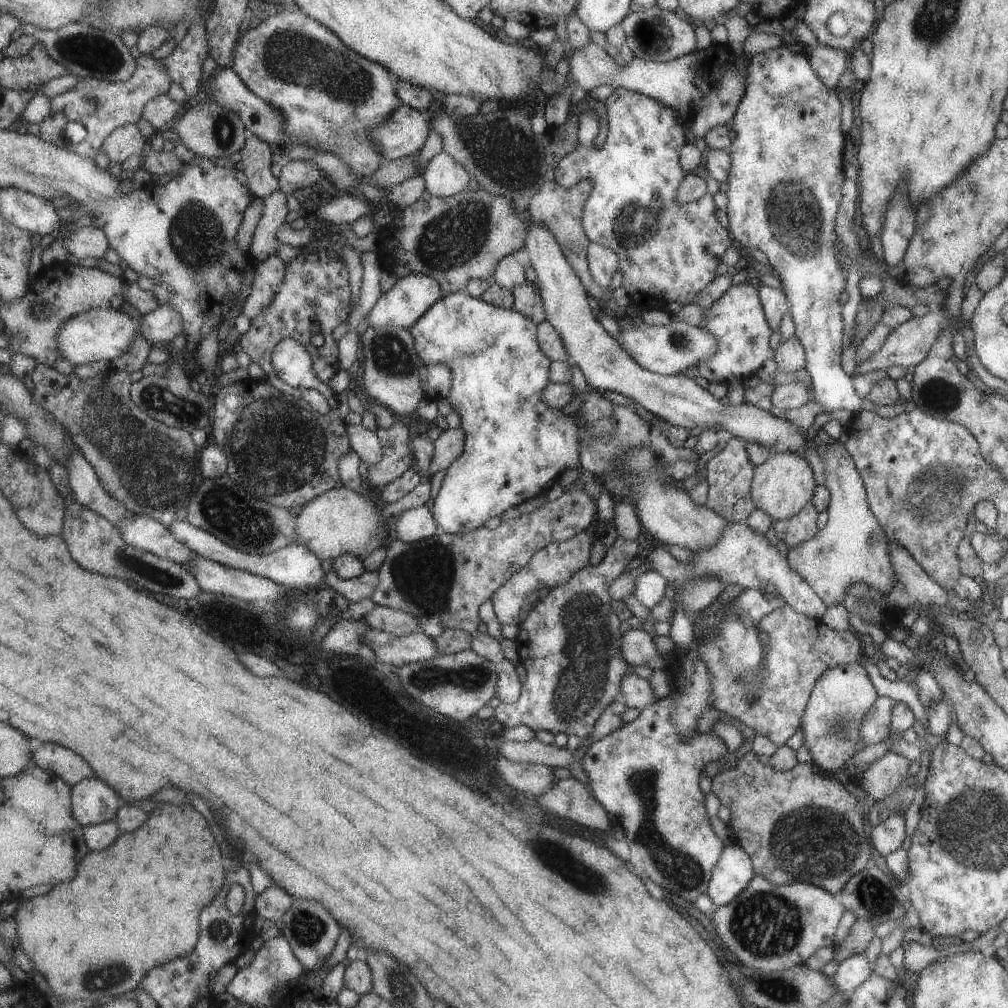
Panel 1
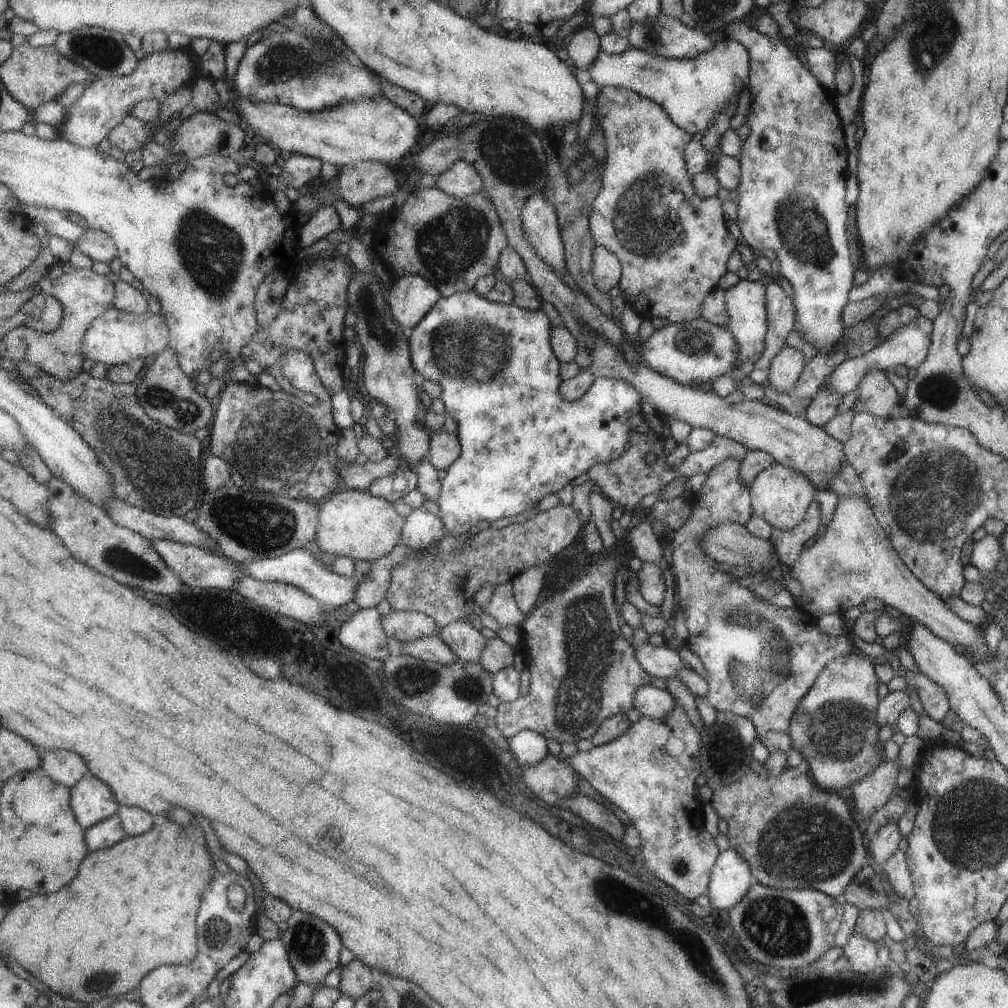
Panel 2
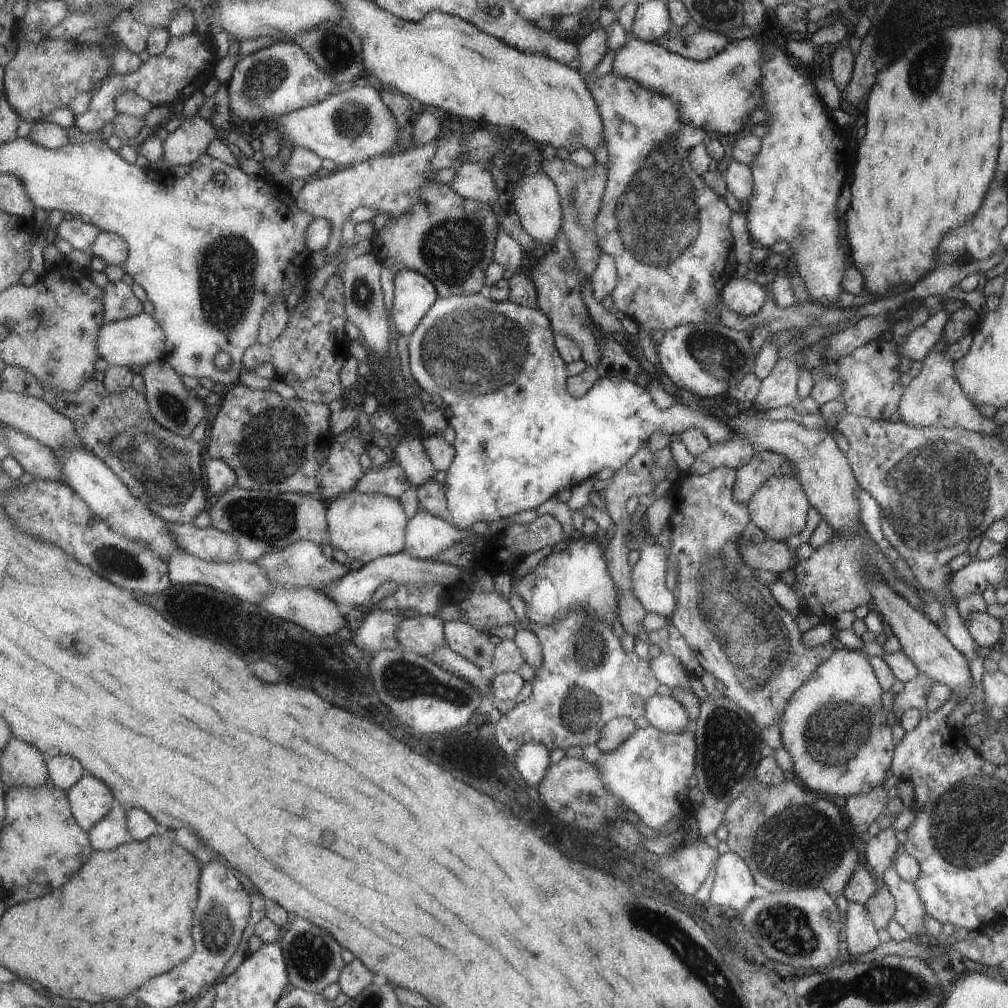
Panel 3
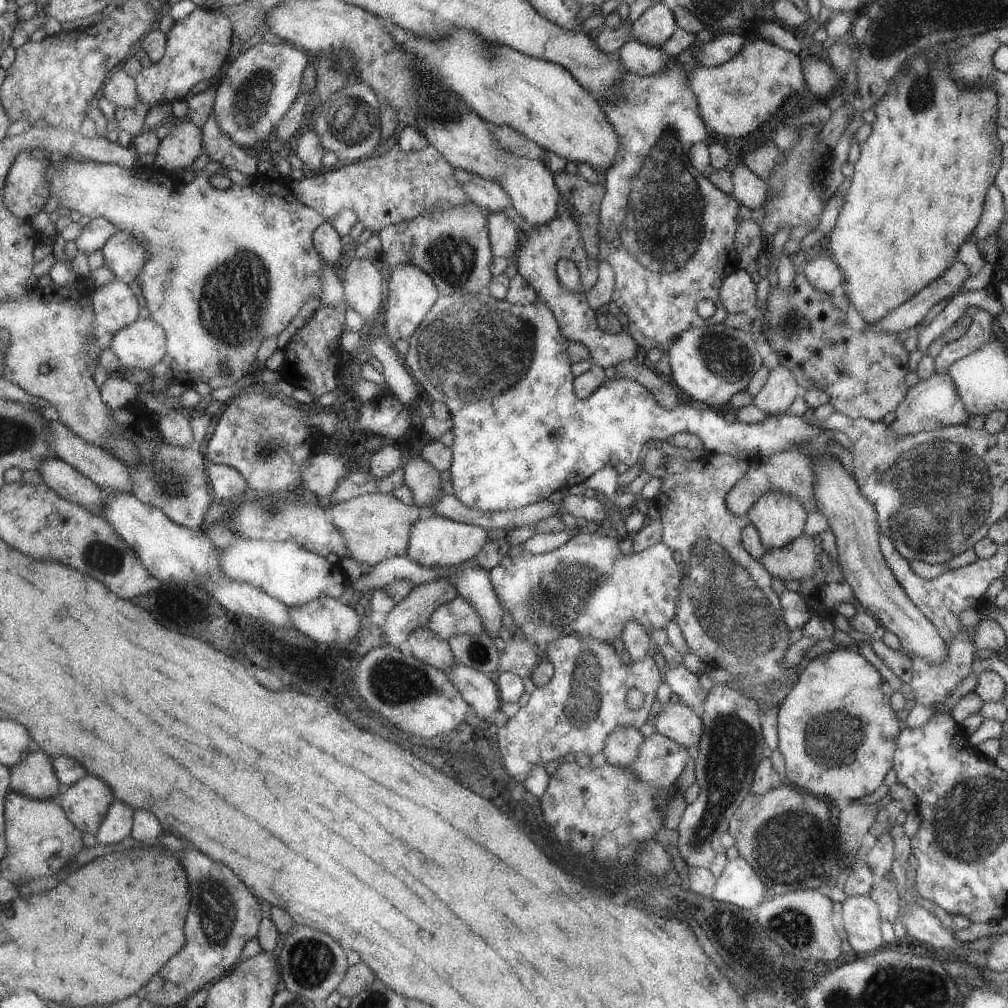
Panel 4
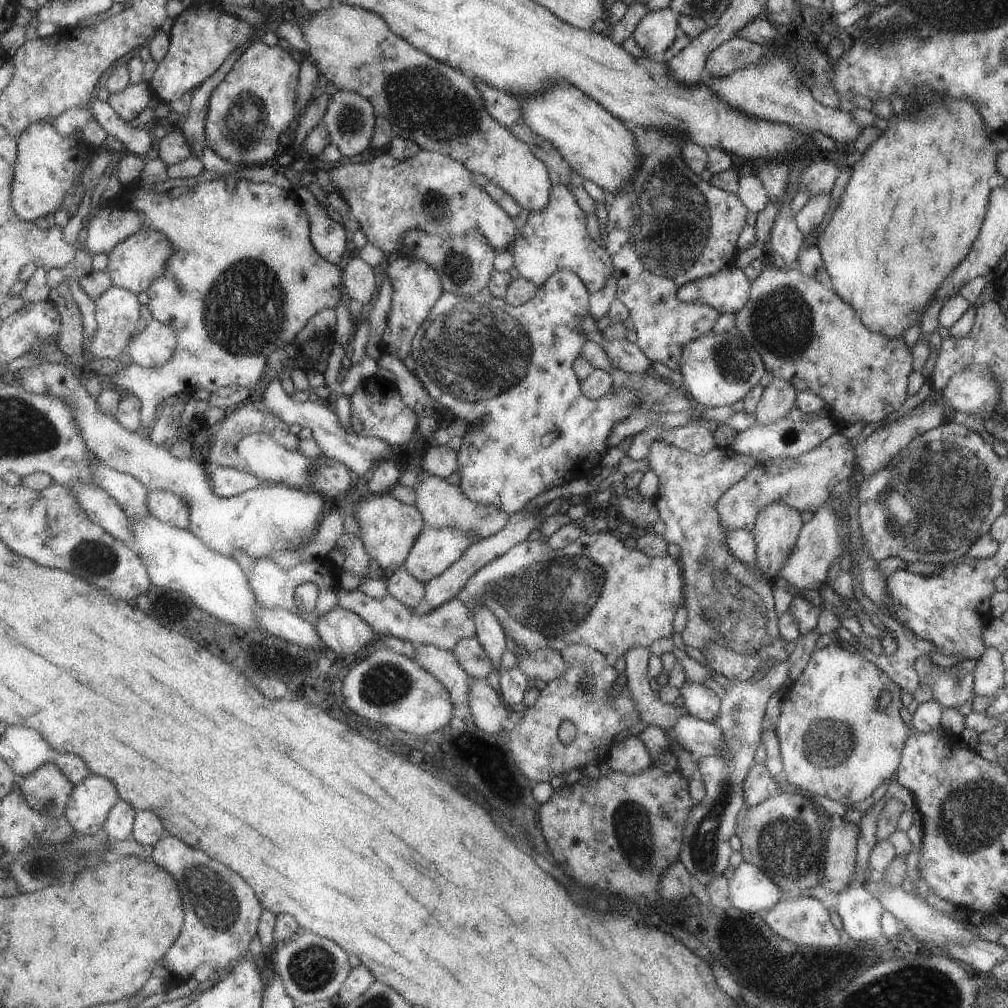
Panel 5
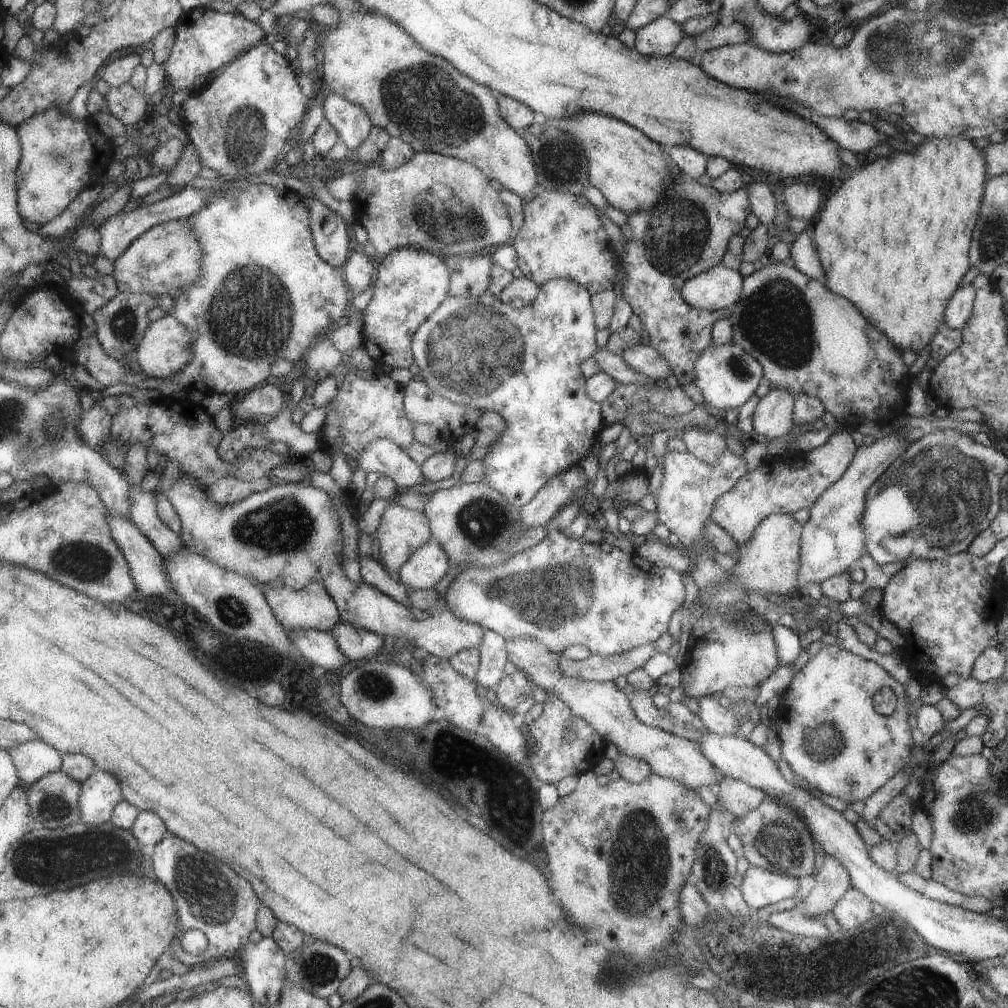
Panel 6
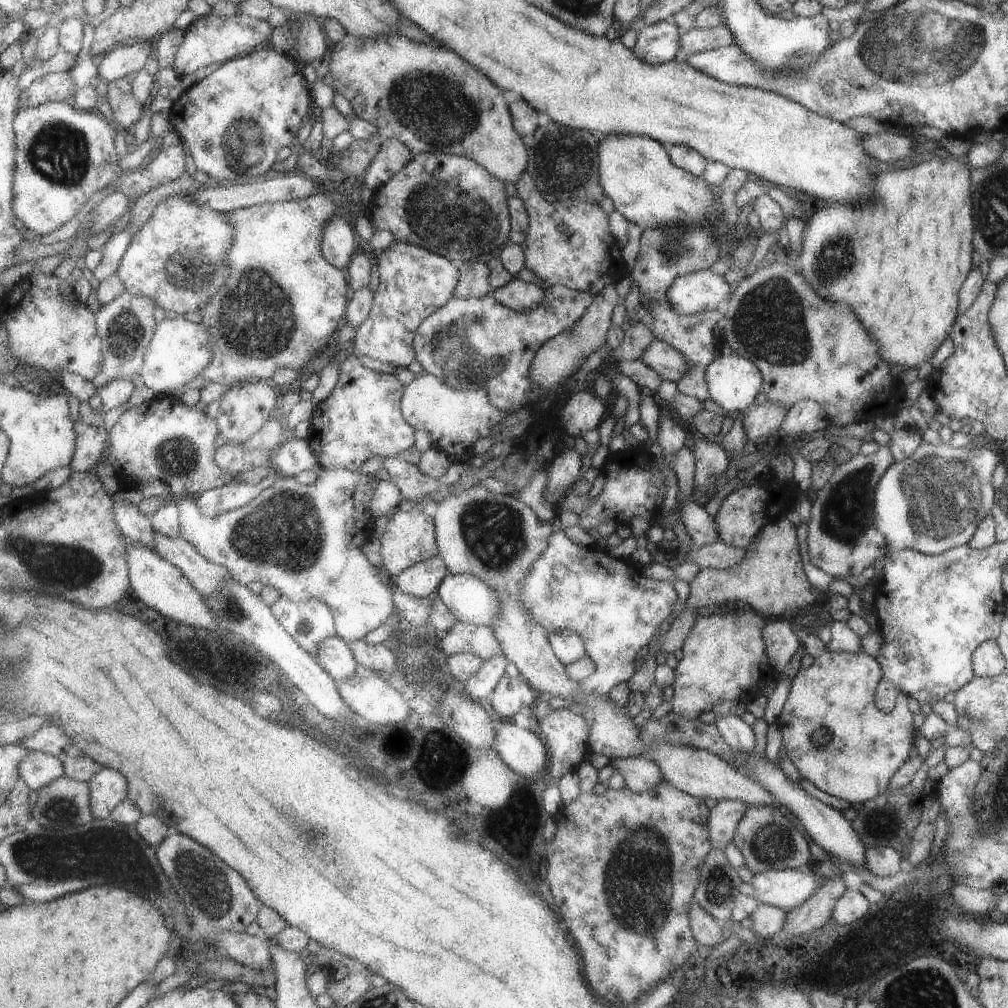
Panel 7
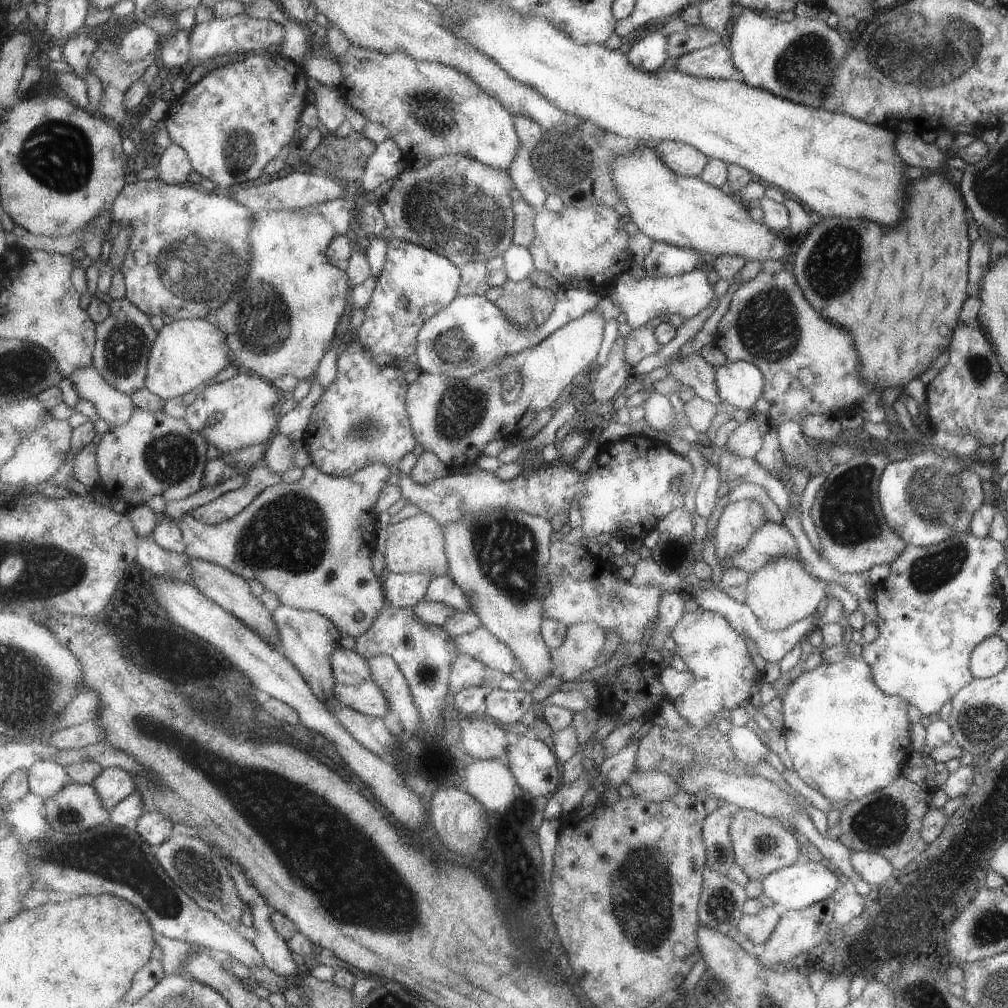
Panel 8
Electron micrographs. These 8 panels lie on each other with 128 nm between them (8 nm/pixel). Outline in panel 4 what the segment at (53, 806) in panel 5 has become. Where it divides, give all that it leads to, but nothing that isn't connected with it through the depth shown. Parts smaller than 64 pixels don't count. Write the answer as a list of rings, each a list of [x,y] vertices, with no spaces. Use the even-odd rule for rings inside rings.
[[[30,752],[16,767],[10,767],[12,790],[37,800],[55,800],[65,786],[62,784],[53,760],[43,752]]]

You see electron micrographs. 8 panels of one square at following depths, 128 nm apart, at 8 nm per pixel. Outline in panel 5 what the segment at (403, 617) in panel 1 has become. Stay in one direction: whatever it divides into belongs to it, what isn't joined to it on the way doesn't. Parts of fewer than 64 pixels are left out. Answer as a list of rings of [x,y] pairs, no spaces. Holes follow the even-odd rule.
[[[413,644],[415,662],[433,673],[451,693],[455,706],[468,706],[470,676],[457,662],[453,651],[437,648],[435,645]]]

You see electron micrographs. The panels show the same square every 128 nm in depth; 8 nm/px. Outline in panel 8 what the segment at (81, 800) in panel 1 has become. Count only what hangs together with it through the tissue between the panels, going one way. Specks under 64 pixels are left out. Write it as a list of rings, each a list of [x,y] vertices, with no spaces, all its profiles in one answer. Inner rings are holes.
[[[119,767],[106,768],[94,781],[105,808],[110,811],[138,790],[137,778],[128,770]]]

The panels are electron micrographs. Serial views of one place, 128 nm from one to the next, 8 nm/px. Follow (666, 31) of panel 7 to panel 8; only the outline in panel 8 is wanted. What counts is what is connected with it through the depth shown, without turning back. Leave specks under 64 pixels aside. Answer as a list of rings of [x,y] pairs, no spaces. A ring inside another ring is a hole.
[[[655,30],[629,47],[626,57],[631,67],[641,72],[655,72],[666,58],[666,37]]]

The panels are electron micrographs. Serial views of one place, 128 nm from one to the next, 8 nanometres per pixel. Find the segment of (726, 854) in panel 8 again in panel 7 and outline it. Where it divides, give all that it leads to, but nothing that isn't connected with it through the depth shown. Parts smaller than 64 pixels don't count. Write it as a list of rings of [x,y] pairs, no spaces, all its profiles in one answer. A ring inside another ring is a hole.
[[[719,800],[710,810],[707,819],[707,835],[710,846],[717,850],[725,850],[732,842],[733,832],[747,806],[739,800]]]

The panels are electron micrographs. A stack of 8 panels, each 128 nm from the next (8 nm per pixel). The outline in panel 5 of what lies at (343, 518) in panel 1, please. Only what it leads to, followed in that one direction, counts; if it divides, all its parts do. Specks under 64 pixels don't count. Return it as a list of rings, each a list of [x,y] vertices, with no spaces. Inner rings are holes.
[[[373,494],[355,504],[355,518],[366,551],[382,568],[397,570],[408,559],[409,553],[425,528],[424,516],[417,505],[410,505],[389,494]]]

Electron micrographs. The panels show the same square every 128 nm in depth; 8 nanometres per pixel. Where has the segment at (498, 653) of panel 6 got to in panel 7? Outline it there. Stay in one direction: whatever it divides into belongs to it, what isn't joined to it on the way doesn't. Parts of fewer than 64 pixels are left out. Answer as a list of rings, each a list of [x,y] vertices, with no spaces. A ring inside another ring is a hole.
[[[502,654],[481,660],[481,666],[473,676],[464,683],[465,696],[480,701],[489,697],[497,682],[502,678],[507,661]]]

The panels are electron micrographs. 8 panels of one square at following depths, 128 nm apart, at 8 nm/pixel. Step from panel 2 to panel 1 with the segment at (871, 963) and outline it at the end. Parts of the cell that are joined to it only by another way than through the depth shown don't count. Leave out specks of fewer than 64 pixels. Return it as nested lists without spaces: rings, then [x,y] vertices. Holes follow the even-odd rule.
[[[861,953],[845,958],[838,964],[832,978],[833,987],[841,994],[850,994],[861,982],[872,975],[873,966]]]

